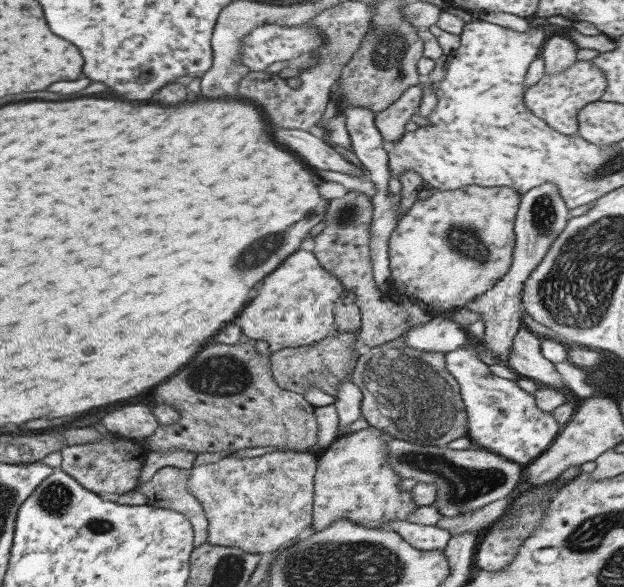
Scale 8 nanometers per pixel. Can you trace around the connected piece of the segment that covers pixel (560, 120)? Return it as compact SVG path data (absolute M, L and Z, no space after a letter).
M575 60L568 68L557 74L543 74L535 84L524 90L523 104L541 118L549 127L564 135L577 133L577 111L593 101L599 100L605 89L603 72L589 60Z

